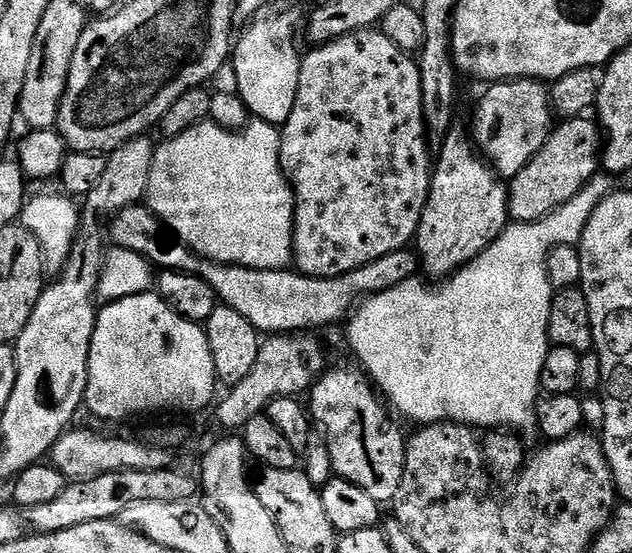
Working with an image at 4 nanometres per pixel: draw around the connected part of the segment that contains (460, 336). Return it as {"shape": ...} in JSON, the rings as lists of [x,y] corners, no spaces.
{"shape":[[[599,172],[594,175],[592,180],[588,180],[584,184],[584,188],[580,188],[580,192],[576,196],[572,196],[572,200],[568,200],[568,204],[556,208],[539,222],[511,221],[506,229],[502,231],[501,236],[488,249],[480,252],[480,256],[476,256],[476,260],[472,260],[462,270],[457,270],[455,274],[450,275],[441,284],[425,286],[424,283],[418,282],[419,280],[411,280],[392,288],[388,292],[371,294],[369,298],[365,299],[349,315],[348,323],[350,322],[350,327],[347,328],[346,334],[350,337],[350,346],[354,349],[355,356],[362,361],[360,363],[361,369],[365,371],[371,383],[380,391],[381,397],[395,411],[398,409],[404,417],[418,422],[414,424],[461,422],[462,425],[471,428],[486,426],[485,428],[509,428],[515,432],[523,432],[522,430],[533,431],[538,425],[538,417],[534,414],[534,408],[537,406],[540,397],[540,387],[542,385],[540,372],[544,368],[544,356],[551,347],[550,333],[548,332],[550,302],[554,299],[556,293],[548,280],[548,268],[546,267],[548,256],[557,246],[577,246],[582,241],[582,233],[588,224],[588,220],[592,220],[592,212],[596,212],[596,208],[609,194],[615,193],[616,186],[614,186],[614,182],[615,179],[611,175]]]}

